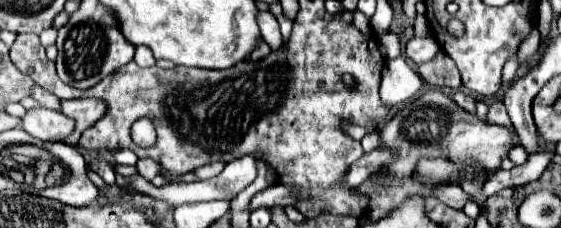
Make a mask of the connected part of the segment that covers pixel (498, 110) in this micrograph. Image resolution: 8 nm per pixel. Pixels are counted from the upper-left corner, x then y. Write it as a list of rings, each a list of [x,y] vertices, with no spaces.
[[[494,101],[490,105],[490,111],[488,111],[488,121],[490,123],[496,123],[496,125],[506,125],[508,129],[512,127],[510,119],[508,119],[508,113],[506,113],[506,107],[502,101]]]

